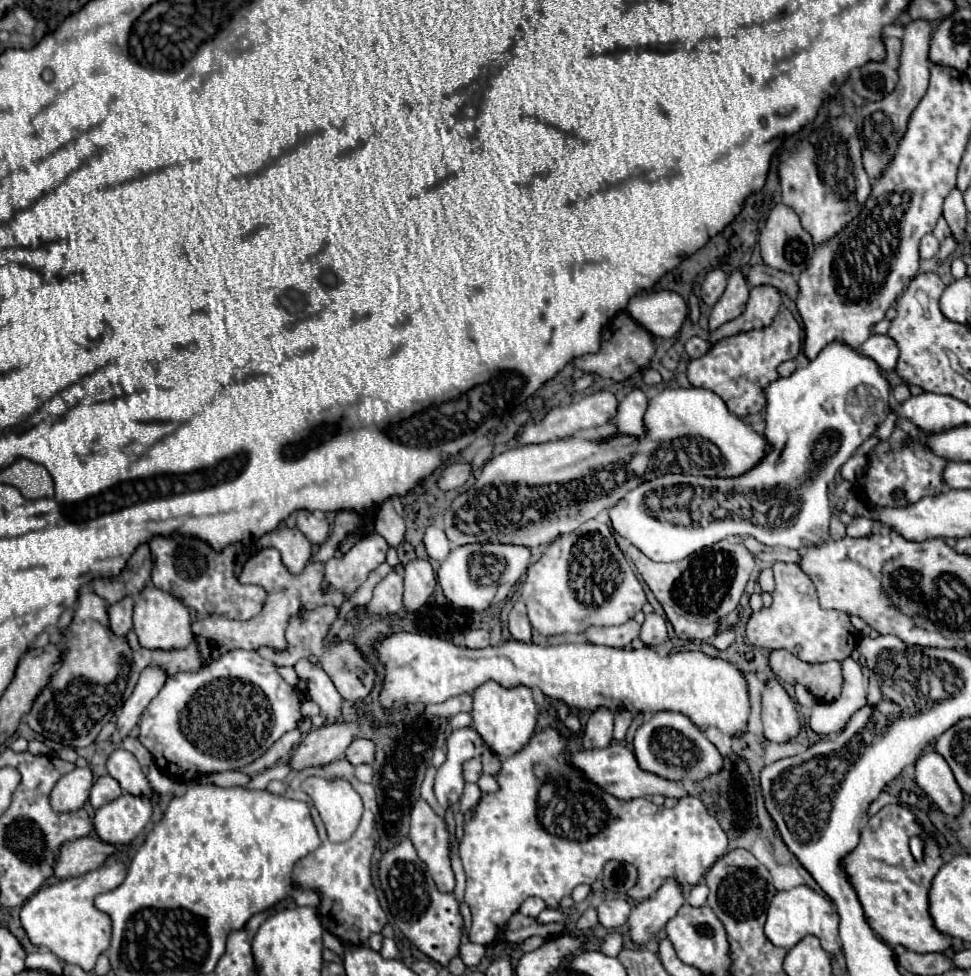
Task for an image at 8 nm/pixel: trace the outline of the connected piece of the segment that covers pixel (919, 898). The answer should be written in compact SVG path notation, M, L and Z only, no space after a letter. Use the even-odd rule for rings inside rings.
M891 803L877 815L869 817L861 831L859 845L851 851L851 855L847 855L847 859L843 859L843 867L847 867L847 875L851 875L851 887L855 887L869 927L891 947L903 945L905 949L917 953L939 953L951 945L951 939L933 927L929 915L927 893L931 879L941 865L943 857L937 839L925 831L909 807L899 803ZM911 835L923 835L923 841L927 843L923 859L915 859L911 855Z

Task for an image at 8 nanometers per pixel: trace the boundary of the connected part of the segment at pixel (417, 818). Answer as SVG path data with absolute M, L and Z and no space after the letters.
M419 799L411 809L411 829L409 839L427 869L431 871L431 877L435 879L435 885L443 893L453 893L455 889L455 875L451 871L449 863L449 833L441 817L435 815L435 811Z

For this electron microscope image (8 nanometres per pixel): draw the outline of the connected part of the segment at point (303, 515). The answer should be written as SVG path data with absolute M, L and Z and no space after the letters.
M297 511L297 529L313 543L313 545L321 545L327 539L327 531L329 525L323 517L309 513L309 511Z

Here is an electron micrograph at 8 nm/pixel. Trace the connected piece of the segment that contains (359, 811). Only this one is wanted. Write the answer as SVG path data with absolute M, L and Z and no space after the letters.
M309 777L303 781L301 789L313 799L333 843L347 841L355 833L363 815L363 801L347 779L337 777L329 781L323 777Z

